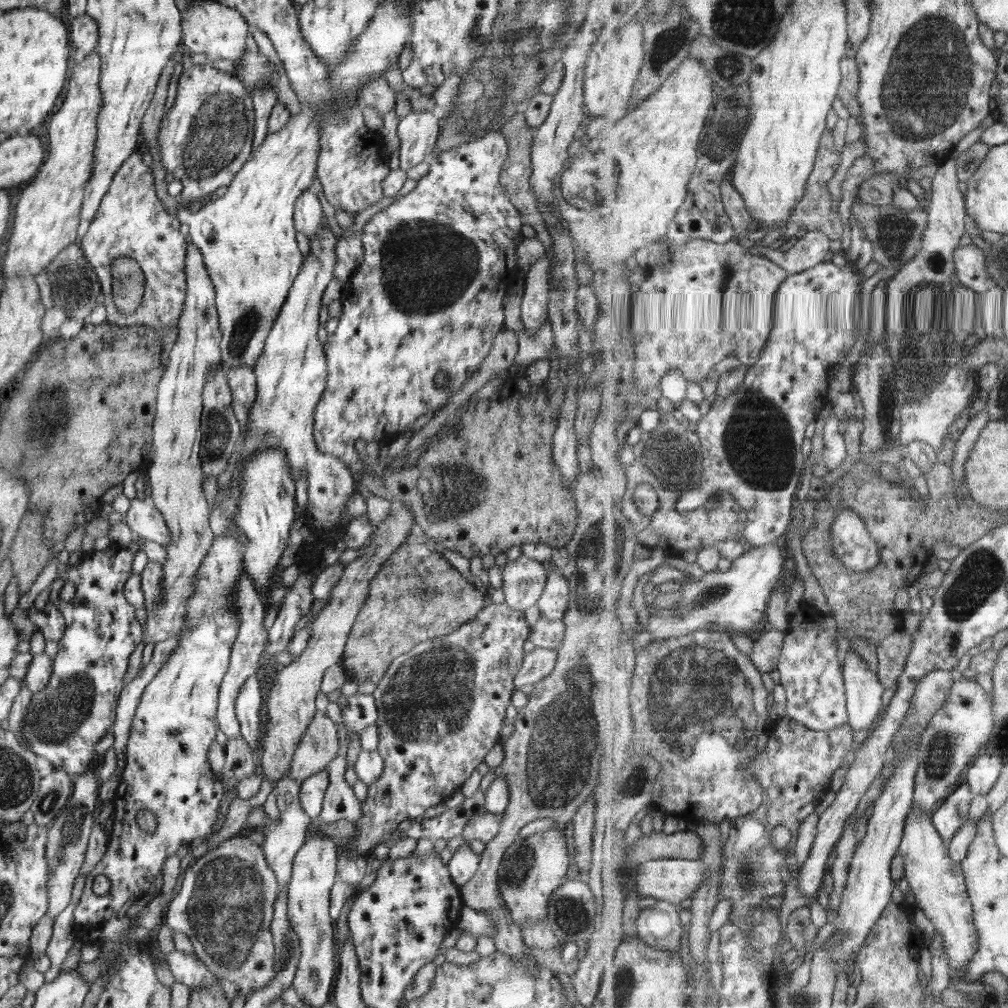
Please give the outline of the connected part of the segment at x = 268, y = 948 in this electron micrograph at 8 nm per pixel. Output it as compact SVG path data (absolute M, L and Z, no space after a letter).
M240 832L209 850L204 856L194 859L182 880L182 887L168 904L168 914L164 923L174 932L187 934L198 958L210 970L214 978L220 980L218 990L228 1001L244 996L250 997L254 991L270 983L274 972L274 940L270 933L274 901L277 897L278 881L274 871L266 863L261 846L251 842Z

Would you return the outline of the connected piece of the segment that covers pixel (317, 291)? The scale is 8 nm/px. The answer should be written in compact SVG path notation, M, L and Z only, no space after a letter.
M326 219L322 221L322 231L320 239L310 240L310 253L303 260L300 272L296 275L296 280L290 287L288 297L278 314L272 326L272 331L266 340L265 350L262 352L258 363L256 364L255 378L257 379L256 400L250 410L250 420L248 420L248 430L246 430L246 441L243 441L243 450L239 455L239 462L234 466L234 476L228 486L228 498L222 502L220 509L224 511L224 516L231 519L234 525L242 531L242 528L236 524L234 513L240 497L240 475L242 467L255 450L259 448L282 448L286 450L287 461L290 461L290 473L292 479L300 477L300 473L306 473L306 494L309 501L307 514L309 514L313 524L318 527L333 527L344 521L344 511L346 511L346 501L354 493L354 478L352 470L346 463L340 461L337 457L318 451L317 444L314 441L314 411L318 405L318 399L324 394L327 380L326 355L323 345L317 338L318 331L322 326L319 323L319 315L322 305L322 295L328 284L334 279L334 266L336 266L336 242L338 242L336 233L328 227Z

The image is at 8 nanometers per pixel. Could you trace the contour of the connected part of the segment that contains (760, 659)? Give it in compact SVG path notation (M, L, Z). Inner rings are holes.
M773 628L753 641L751 658L765 675L779 668L788 631Z

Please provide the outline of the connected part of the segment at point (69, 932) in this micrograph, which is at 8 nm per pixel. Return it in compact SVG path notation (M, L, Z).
M84 874L84 876L79 875L76 877L69 904L55 919L52 936L50 942L48 942L48 948L46 948L46 956L50 959L50 970L44 973L45 983L54 981L58 977L61 964L66 959L67 952L76 938L73 932L74 910L81 899L87 876L88 874Z

